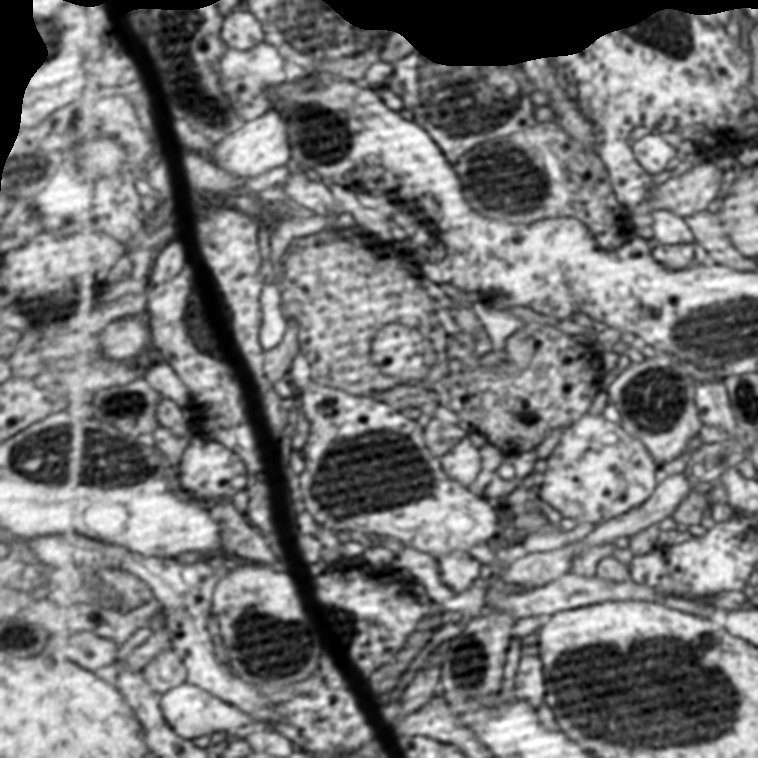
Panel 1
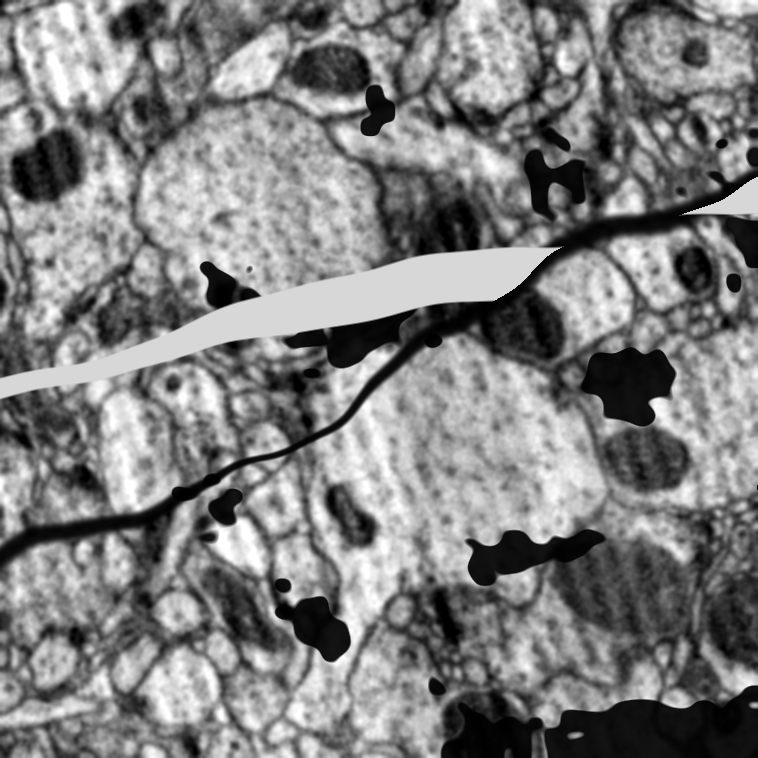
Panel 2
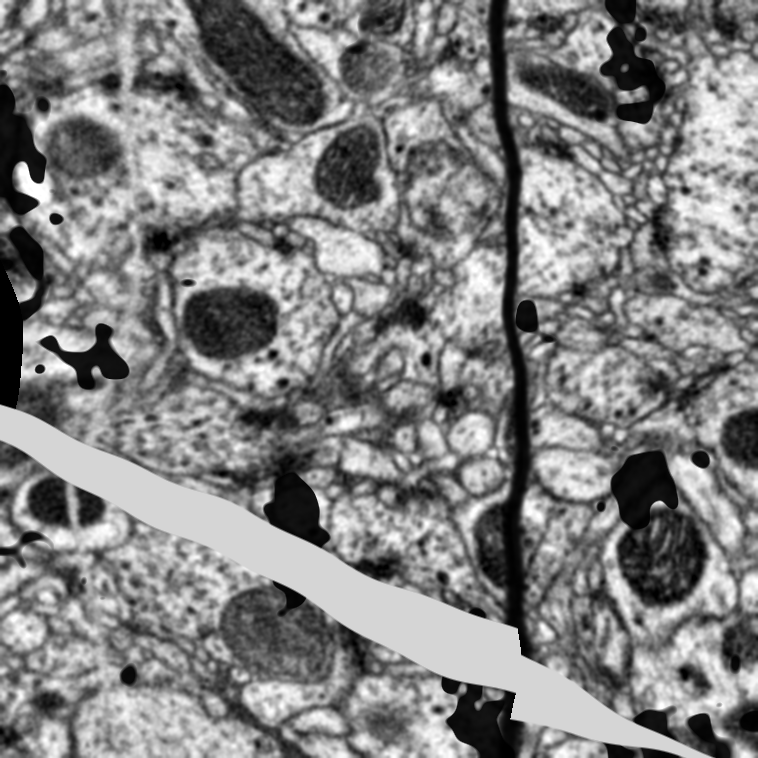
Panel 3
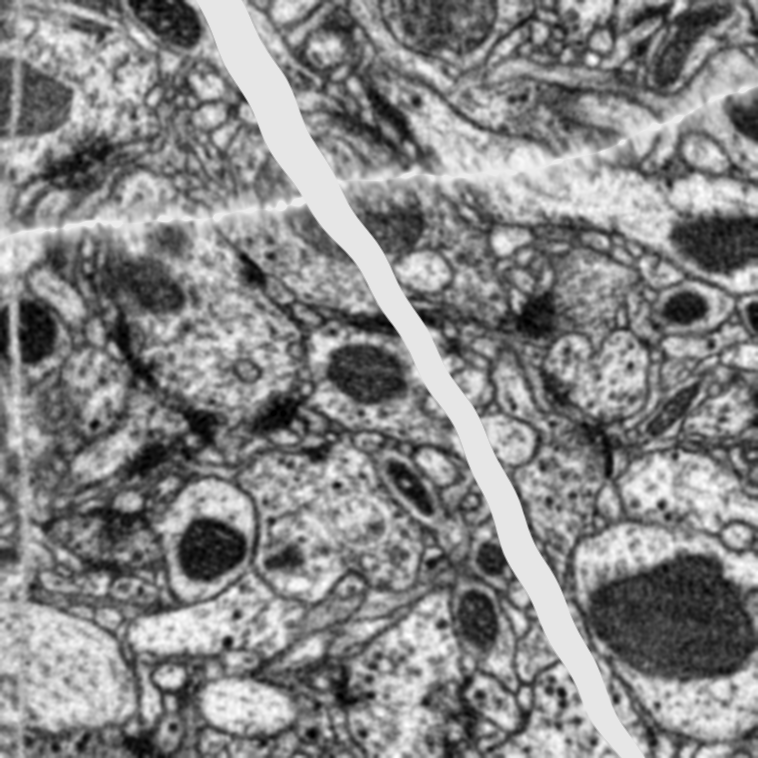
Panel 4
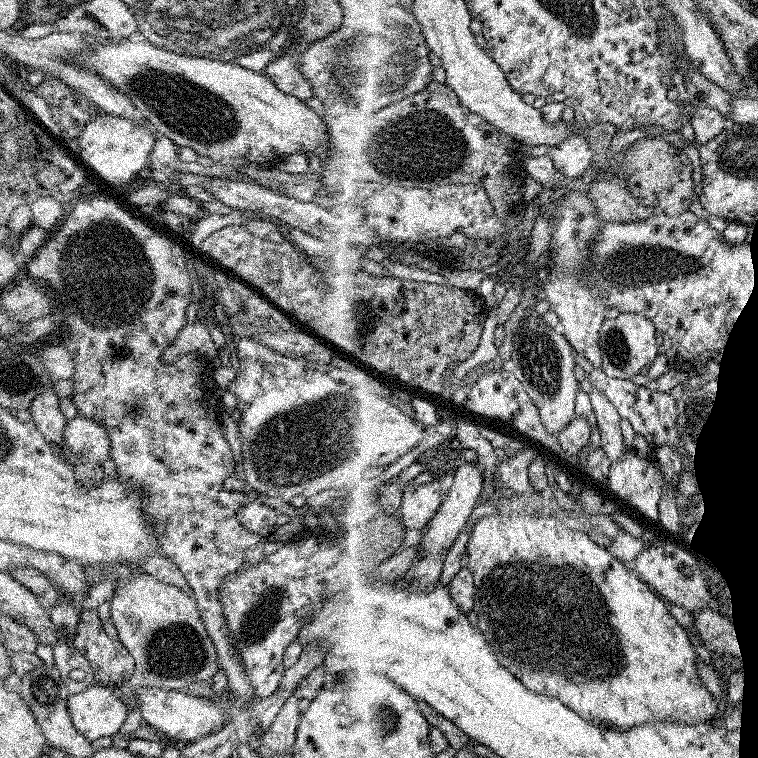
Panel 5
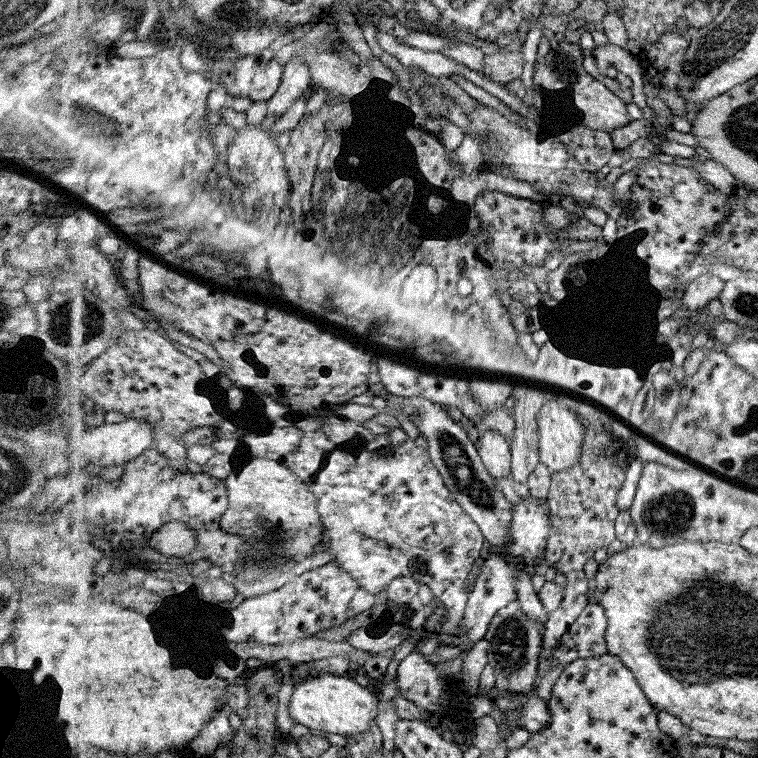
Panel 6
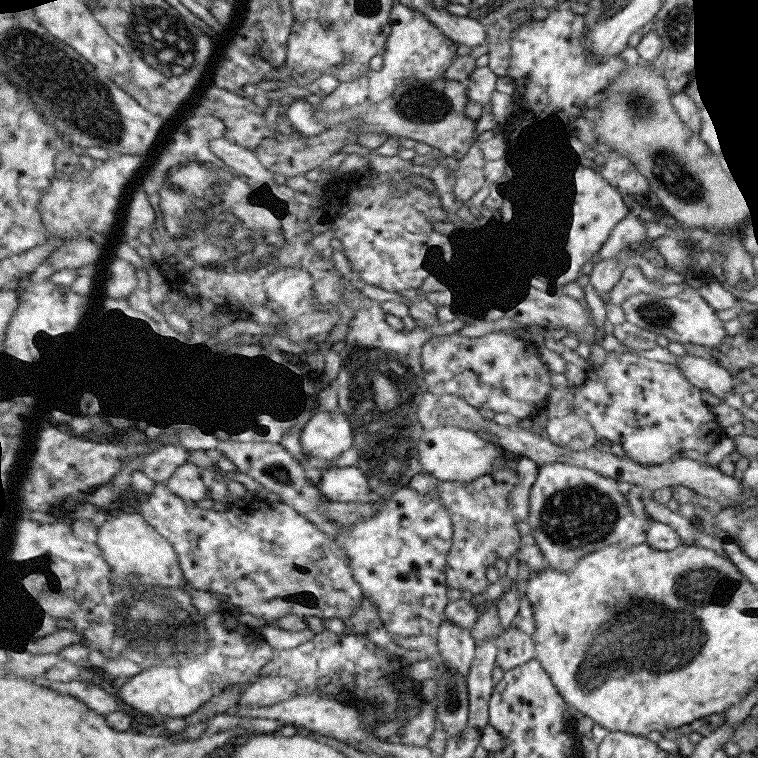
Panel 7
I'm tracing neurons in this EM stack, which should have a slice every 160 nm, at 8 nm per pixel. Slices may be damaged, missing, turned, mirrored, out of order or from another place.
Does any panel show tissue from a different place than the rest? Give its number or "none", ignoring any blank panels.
2

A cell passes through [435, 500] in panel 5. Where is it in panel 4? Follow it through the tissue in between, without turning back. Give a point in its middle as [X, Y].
[433, 462]

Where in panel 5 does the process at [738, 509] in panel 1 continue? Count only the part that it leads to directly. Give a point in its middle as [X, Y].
[608, 419]

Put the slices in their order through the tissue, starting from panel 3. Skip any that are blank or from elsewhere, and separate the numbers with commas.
3, 7, 6, 4, 1, 5

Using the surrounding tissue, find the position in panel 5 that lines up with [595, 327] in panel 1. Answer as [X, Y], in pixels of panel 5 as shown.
[483, 276]

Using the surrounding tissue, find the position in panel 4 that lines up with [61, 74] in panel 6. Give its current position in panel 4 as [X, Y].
[11, 33]

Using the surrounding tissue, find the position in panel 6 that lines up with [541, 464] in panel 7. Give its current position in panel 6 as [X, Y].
[635, 460]

